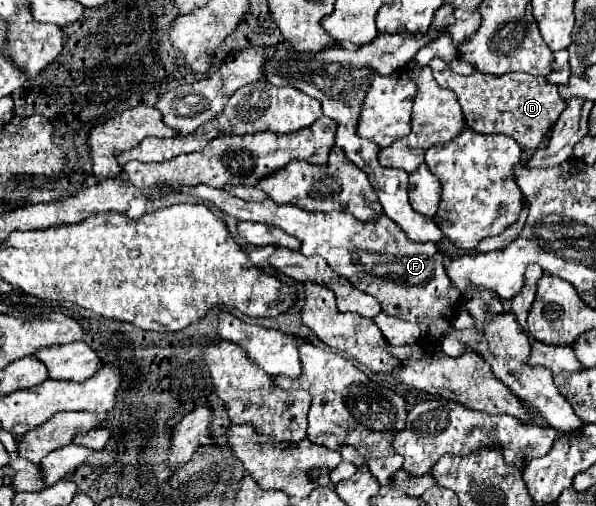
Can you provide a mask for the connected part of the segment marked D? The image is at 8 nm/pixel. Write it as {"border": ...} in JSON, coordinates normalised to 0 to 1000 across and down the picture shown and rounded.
{"border":[[[727,117],[720,125],[730,160],[757,176],[777,215],[784,247],[794,247],[800,263],[847,263],[861,271],[881,298],[898,298],[918,271],[921,251],[935,239],[948,215],[948,200],[935,184],[935,168],[918,164],[914,152],[894,152],[888,144],[851,144],[847,152],[820,152],[794,140],[790,148],[767,148],[753,140],[750,125]]]}

